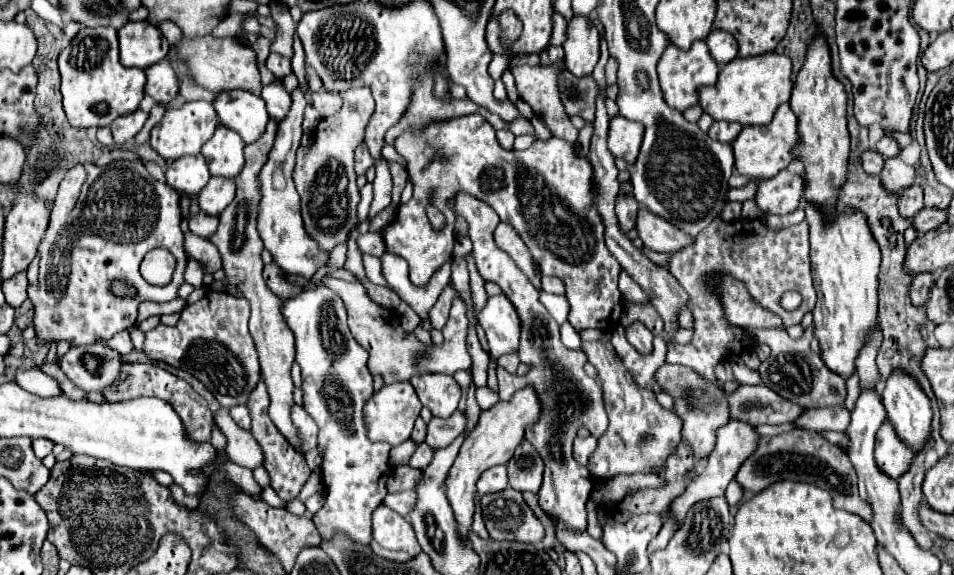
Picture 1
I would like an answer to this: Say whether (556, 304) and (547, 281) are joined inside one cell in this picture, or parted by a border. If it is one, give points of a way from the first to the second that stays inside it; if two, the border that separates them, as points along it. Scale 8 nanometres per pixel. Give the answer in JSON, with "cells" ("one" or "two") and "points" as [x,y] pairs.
{"cells":"two","points":[[540,290],[548,292],[550,294],[565,295]]}

